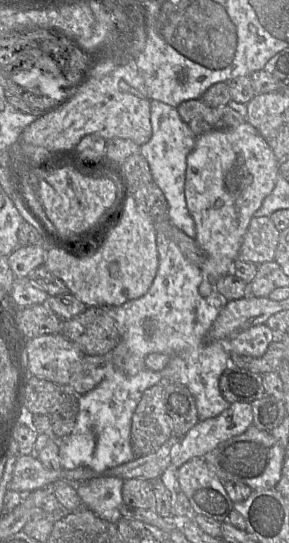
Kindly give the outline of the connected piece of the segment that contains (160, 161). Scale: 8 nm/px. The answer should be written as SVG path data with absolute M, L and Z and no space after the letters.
M150 101L150 123L151 138L140 146L140 153L148 162L153 182L161 189L167 200L167 218L186 235L195 239L195 223L186 204L185 180L187 156L195 145L196 135L181 119L177 108L161 101Z

